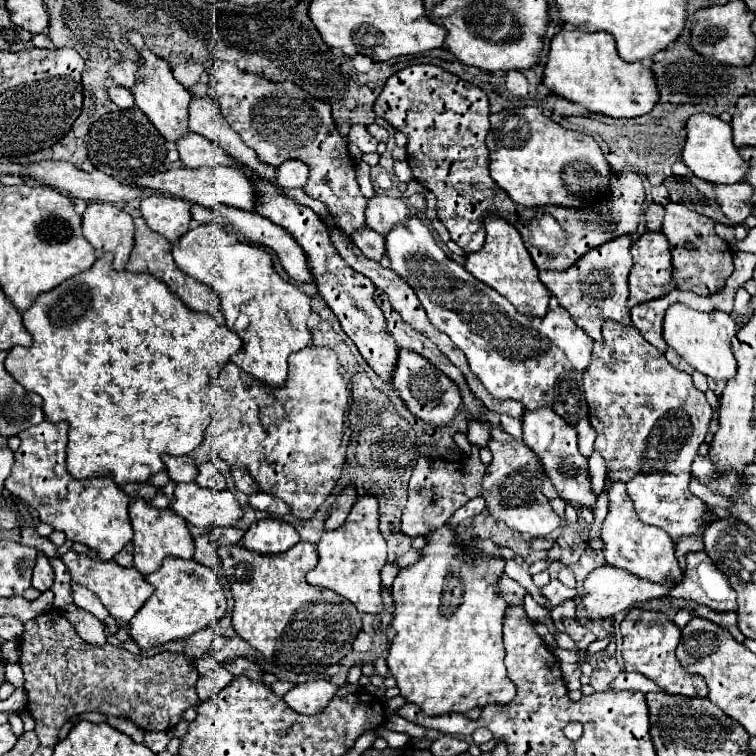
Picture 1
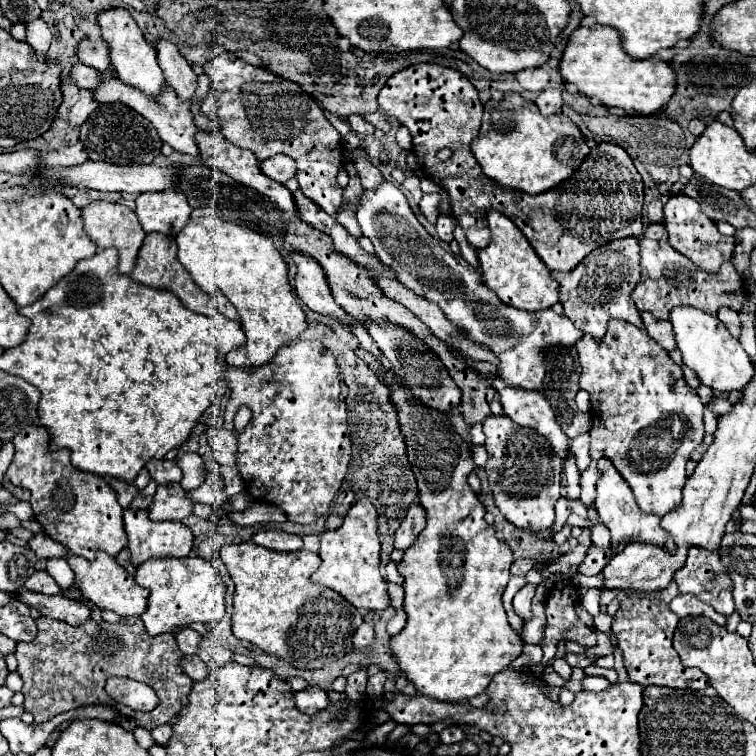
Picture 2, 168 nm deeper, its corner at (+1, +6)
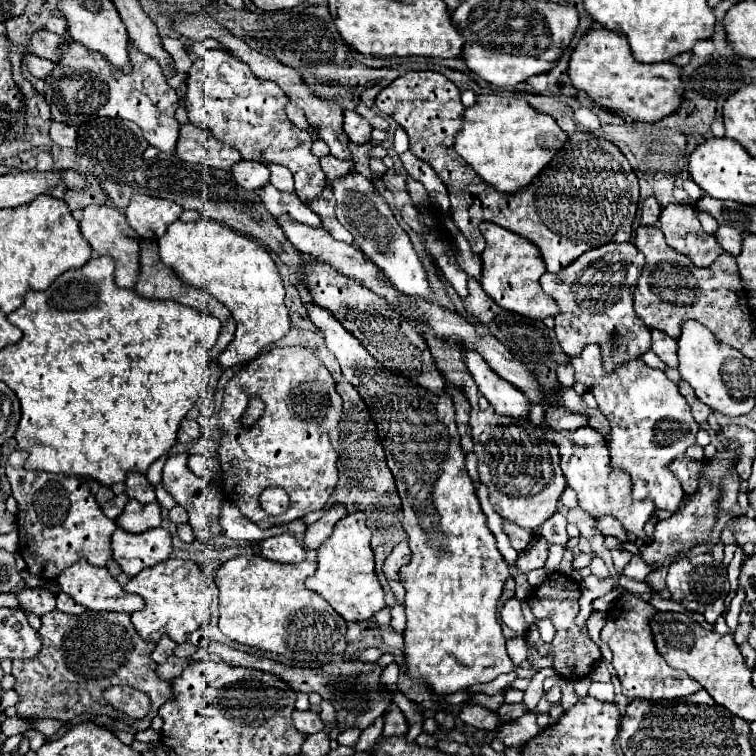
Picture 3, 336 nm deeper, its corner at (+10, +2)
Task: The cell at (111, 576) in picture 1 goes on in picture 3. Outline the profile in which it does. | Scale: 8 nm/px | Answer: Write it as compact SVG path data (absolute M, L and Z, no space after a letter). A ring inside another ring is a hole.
M84 558L76 564L72 564L70 568L66 568L60 576L58 576L58 584L62 588L64 594L68 594L76 604L88 608L88 610L106 610L106 612L136 612L144 608L144 600L138 594L130 594L126 592L112 576L106 568L96 568L90 566Z

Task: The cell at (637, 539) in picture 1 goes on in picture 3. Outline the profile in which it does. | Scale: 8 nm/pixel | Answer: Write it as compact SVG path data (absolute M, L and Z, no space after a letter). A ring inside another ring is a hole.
M582 426L578 430L558 430L552 434L552 442L560 450L560 468L566 476L566 482L572 490L578 494L580 508L588 512L590 516L602 516L610 514L618 518L626 532L632 532L636 538L646 540L648 536L644 534L644 524L648 522L650 514L656 510L654 504L646 500L634 500L632 498L632 480L626 470L612 468L610 466L610 452L604 442L604 438L590 426Z

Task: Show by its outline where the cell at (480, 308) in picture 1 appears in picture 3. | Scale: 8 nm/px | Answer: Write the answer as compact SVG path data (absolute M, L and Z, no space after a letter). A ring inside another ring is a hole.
M352 172L336 178L332 192L336 198L336 218L354 236L354 246L358 246L358 250L362 250L390 278L396 290L408 296L428 298L432 292L426 280L426 270L414 252L408 234L396 224L396 220L392 220L392 210L374 184L362 174Z

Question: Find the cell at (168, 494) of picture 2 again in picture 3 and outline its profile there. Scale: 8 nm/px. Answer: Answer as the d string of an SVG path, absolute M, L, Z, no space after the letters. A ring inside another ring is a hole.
M130 500L126 504L124 512L116 520L116 524L130 534L138 534L138 532L146 532L150 528L158 528L160 522L162 522L162 516L160 516L160 504L158 502L140 504L134 500Z

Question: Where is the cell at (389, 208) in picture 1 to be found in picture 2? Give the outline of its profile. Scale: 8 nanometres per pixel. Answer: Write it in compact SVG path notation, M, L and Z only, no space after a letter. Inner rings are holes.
M359 158L355 162L355 168L357 168L357 174L361 178L361 184L363 184L363 190L375 190L375 186L381 186L385 182L383 174L379 172L377 166L373 166L367 158Z

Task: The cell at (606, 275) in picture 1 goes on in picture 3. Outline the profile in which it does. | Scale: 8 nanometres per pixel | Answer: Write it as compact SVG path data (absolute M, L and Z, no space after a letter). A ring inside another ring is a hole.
M608 242L580 254L560 272L546 272L540 278L544 292L560 306L560 314L554 318L554 332L568 358L580 356L588 344L598 344L604 370L612 372L650 350L650 328L638 318L632 304L642 266L644 254L632 242Z

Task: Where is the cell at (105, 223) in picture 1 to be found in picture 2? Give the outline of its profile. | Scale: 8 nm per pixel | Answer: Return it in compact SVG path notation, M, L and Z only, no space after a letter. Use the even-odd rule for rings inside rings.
M91 202L83 208L83 228L87 232L87 236L99 246L99 248L117 248L119 252L119 264L117 264L117 270L123 272L123 274L129 274L133 264L135 264L135 258L137 258L137 252L143 244L143 238L145 238L145 232L137 220L137 214L123 206L123 204L113 204L113 202Z

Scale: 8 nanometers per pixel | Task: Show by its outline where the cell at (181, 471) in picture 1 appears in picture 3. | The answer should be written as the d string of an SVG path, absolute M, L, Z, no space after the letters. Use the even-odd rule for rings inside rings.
M128 474L126 476L126 494L128 494L128 498L134 498L142 504L156 502L154 486L142 474Z

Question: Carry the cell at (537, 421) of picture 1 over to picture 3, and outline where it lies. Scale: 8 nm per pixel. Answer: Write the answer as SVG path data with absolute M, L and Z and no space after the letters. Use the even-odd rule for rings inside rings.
M464 350L464 360L472 372L480 394L494 406L496 414L508 414L510 418L528 418L528 398L510 382L490 370L488 362L474 350Z

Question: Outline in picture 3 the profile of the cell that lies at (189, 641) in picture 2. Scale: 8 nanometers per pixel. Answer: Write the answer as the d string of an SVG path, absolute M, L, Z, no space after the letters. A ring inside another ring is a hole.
M162 636L162 638L158 640L158 644L156 644L154 652L152 652L152 660L154 660L156 664L166 662L166 658L172 654L172 650L174 650L174 648L176 648L176 642L174 642L174 640L170 640L168 636Z

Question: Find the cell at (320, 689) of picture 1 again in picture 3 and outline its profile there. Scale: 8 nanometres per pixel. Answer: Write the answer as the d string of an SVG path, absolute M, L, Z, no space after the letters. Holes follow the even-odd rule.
M296 710L294 712L294 726L298 732L302 732L304 736L310 736L310 734L316 734L324 728L324 722L320 720L318 714L314 712L300 712Z

